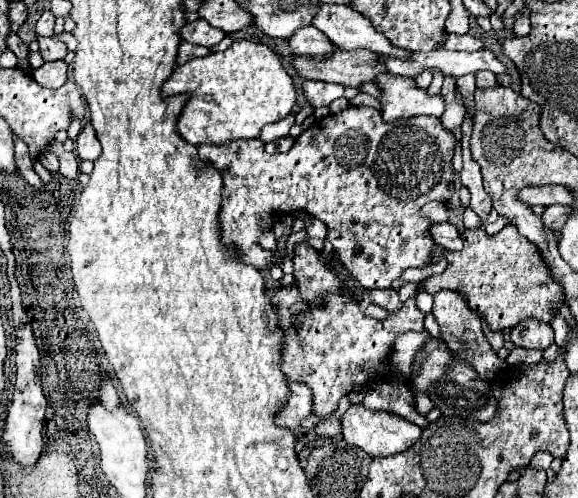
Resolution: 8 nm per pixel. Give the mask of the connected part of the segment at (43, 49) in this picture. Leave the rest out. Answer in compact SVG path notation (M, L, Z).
M38 37L38 43L40 43L40 53L44 61L58 61L66 57L66 51L68 51L66 45L56 37Z

